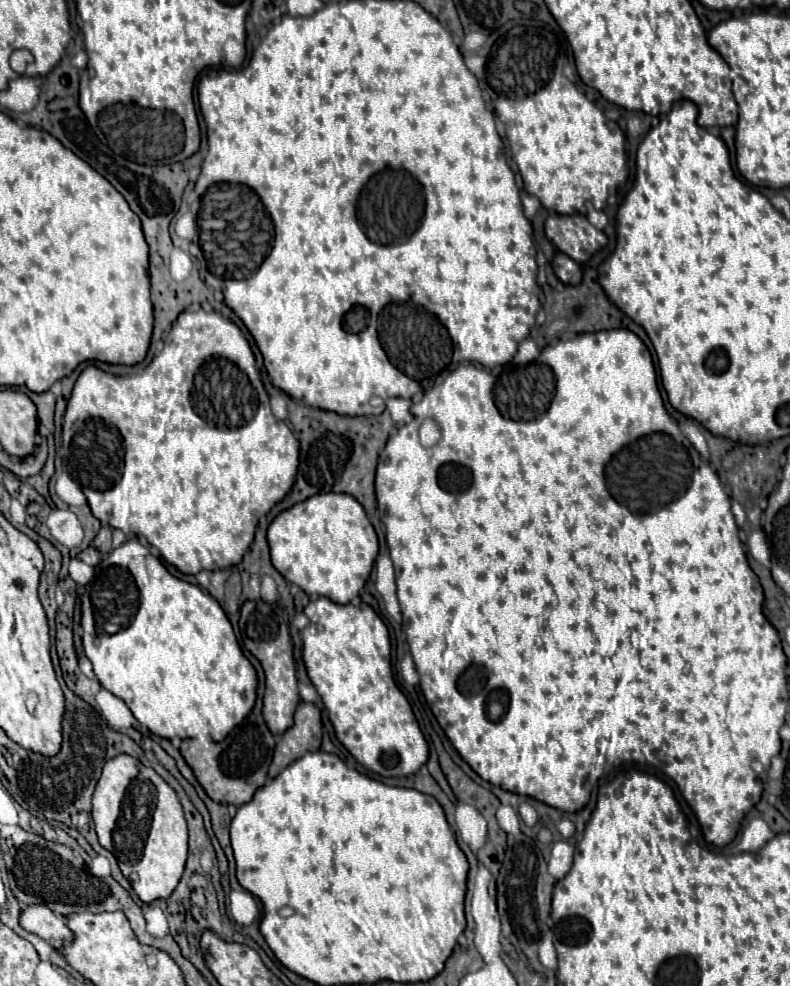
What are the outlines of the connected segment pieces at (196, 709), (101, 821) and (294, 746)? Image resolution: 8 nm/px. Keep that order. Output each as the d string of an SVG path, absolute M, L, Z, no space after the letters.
M137 537L125 541L121 547L113 549L109 553L109 557L95 567L95 577L93 577L93 581L89 581L89 585L85 585L85 595L87 595L89 601L83 603L81 627L85 629L83 645L85 645L85 653L87 653L89 661L93 663L93 671L95 671L101 687L111 691L119 699L123 699L127 703L127 707L131 709L131 713L135 715L135 719L141 725L145 725L151 733L155 733L159 737L165 737L165 739L193 737L193 739L223 741L229 735L229 731L235 725L239 725L247 717L247 713L253 709L255 699L257 699L257 673L255 673L255 667L251 665L251 661L243 655L243 651L237 643L237 637L233 633L233 627L231 627L225 611L221 609L221 605L209 593L201 591L197 585L191 585L191 583L171 575L169 569L161 563L161 559L153 557L149 547L141 545L137 541Z
M127 753L109 759L103 765L93 791L93 821L99 843L115 855L123 875L131 881L141 901L151 903L153 899L169 897L173 893L187 861L187 823L177 793L155 773L155 769L145 767L139 759L129 757Z
M301 701L295 711L293 727L289 727L281 735L281 739L275 747L275 755L269 765L269 777L271 779L277 777L287 765L291 765L295 759L303 757L311 749L311 743L317 743L317 747L319 747L317 737L321 737L321 713L319 713L317 705Z

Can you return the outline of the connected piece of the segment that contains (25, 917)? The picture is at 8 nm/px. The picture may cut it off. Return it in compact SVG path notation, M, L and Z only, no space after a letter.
M47 905L25 907L21 915L21 925L45 939L55 949L61 949L73 941L73 931L67 927L65 917L53 913Z

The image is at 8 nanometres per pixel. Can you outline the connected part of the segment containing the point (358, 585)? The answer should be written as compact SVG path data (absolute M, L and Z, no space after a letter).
M323 493L297 503L295 507L283 511L267 531L267 541L271 547L273 567L291 583L299 585L307 595L323 595L335 603L349 603L359 595L363 585L367 583L373 563L379 553L377 533L371 521L365 515L363 505L347 495L347 493Z

